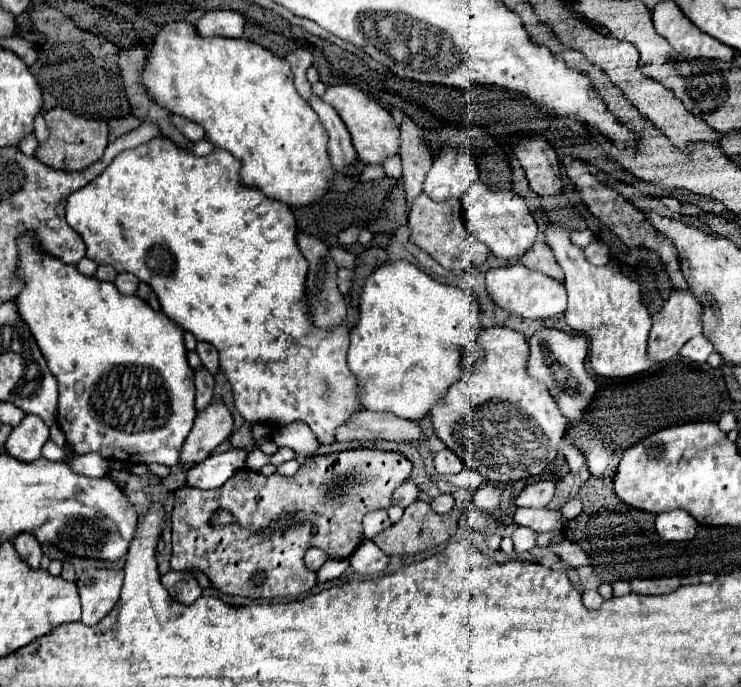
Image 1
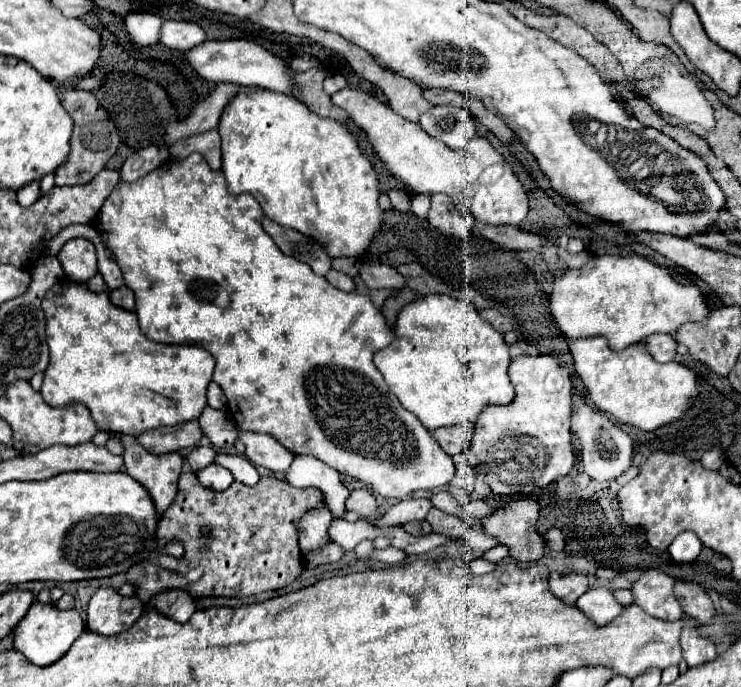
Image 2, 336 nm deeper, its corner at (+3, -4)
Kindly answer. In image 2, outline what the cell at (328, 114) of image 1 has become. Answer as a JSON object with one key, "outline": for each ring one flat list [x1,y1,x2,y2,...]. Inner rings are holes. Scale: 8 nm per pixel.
{"outline":[[205,40,201,42,201,46,195,46,193,50,183,52,183,58,207,82,233,82,241,86,259,86,265,90,285,92,285,94,297,92,297,86,293,82,293,76,289,74,287,62,251,40,223,40,223,42]]}

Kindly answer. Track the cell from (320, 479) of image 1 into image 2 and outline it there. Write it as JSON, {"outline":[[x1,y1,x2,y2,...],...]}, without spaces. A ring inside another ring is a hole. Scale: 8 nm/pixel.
{"outline":[[193,472,181,474,179,490,173,504,161,514,157,536,165,540,181,540,185,544,185,554,181,558,167,558,163,554,153,554,151,562,143,562,139,566,129,568,127,582,135,586,135,596,147,604,153,596,163,590,185,590,193,598,203,596,227,596,227,598,243,598,257,596,267,590,281,590,289,586,303,570,303,558,297,544,297,522,301,516,323,502,323,494,313,488,293,488,285,480,261,478,255,488,249,488,241,482,235,482,225,492,213,492,197,480],[201,526,211,526,211,534,205,536]]}

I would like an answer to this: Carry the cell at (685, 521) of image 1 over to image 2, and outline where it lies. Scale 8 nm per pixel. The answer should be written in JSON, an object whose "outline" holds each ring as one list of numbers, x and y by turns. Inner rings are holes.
{"outline":[[683,532,671,542,669,554,675,562,693,562,699,556,701,548,703,544,693,532]]}

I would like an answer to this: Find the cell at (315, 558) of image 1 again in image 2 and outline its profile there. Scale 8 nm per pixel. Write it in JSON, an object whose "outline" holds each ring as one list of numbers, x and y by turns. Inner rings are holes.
{"outline":[[317,506,317,510,311,510,301,518,297,534,299,534,299,548,303,552,317,550,329,542,327,528,331,524,331,512,327,506]]}

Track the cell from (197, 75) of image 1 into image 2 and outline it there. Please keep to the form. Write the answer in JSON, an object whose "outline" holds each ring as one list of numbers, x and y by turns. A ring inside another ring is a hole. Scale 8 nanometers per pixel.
{"outline":[[261,88,249,94,237,94,229,102,219,122,219,134,223,142,221,170,233,194,253,194,269,218,317,240,331,258,365,256,371,240,383,226,383,210,379,206,381,192,369,158,343,124,309,112,307,106,293,96]]}

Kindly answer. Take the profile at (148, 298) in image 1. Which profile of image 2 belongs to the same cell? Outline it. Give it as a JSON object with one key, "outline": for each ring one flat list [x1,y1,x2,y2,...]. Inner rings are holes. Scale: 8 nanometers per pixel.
{"outline":[[121,286,117,290,111,290,109,292,109,298,115,306,119,308,125,308,125,310,135,310,135,296,133,292,127,288,127,286]]}

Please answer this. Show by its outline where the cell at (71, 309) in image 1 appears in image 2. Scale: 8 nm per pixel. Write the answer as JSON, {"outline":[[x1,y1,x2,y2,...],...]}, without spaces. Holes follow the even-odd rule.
{"outline":[[59,282,45,294,43,314,51,360,41,394,49,406,83,402,99,430,119,434,197,420,207,406,213,356,197,346,151,342,141,332,135,312,113,306,107,292,95,294,87,284]]}

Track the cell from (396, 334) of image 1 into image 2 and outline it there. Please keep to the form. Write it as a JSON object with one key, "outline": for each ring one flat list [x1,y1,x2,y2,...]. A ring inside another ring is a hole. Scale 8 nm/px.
{"outline":[[429,294,417,298,399,312,395,340,375,352,375,366,383,374,391,392,409,408,429,430,475,422,489,404,509,404,513,384,507,368,511,362,509,346,477,310,457,298]]}

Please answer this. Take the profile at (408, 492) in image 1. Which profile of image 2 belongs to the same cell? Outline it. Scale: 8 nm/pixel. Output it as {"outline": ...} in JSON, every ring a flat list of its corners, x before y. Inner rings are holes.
{"outline":[[353,490,353,494,347,498,345,506,347,510,353,510,361,518,367,518,367,520,373,520,379,516,379,504,369,490]]}

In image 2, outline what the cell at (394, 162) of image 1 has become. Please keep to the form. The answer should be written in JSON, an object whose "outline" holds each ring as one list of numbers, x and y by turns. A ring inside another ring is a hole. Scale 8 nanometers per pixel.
{"outline":[[417,194,417,196,413,196,413,200,411,200,411,212,413,212,417,218,427,218,429,206,431,206,431,200,429,200,427,194]]}

